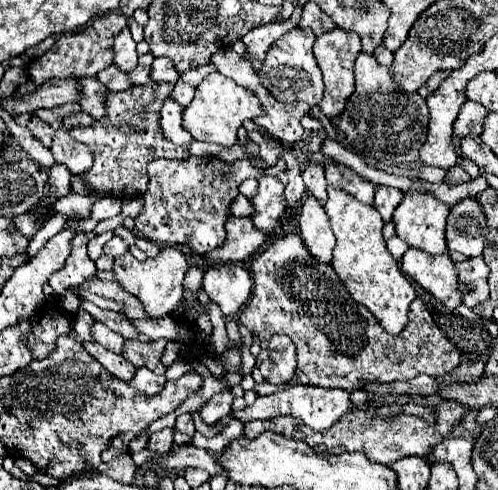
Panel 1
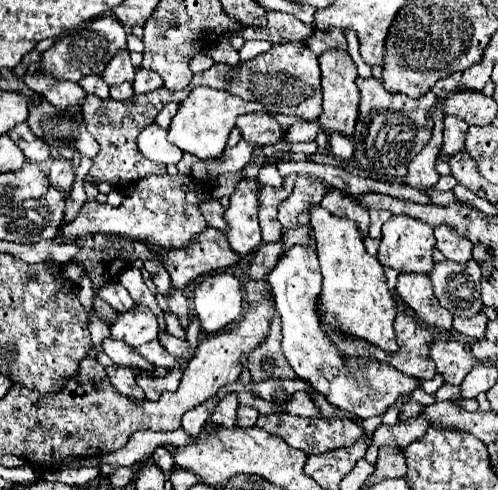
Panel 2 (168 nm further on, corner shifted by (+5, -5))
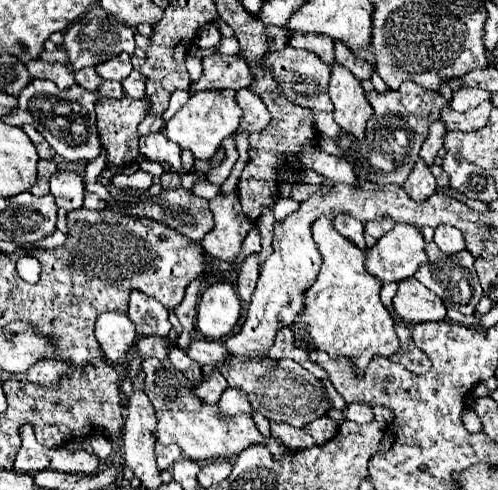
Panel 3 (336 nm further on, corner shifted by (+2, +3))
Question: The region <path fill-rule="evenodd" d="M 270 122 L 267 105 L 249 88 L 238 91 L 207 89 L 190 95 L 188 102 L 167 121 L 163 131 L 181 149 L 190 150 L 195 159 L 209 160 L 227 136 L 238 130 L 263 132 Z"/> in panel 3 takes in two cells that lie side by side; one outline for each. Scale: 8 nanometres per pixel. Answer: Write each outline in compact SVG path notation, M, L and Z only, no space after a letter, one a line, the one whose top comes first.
M249 88L236 91L237 103L242 110L240 129L248 133L263 132L271 122L267 105Z
M207 89L190 95L188 102L167 121L163 131L181 149L190 150L195 159L209 160L221 142L240 129L241 117L236 91Z

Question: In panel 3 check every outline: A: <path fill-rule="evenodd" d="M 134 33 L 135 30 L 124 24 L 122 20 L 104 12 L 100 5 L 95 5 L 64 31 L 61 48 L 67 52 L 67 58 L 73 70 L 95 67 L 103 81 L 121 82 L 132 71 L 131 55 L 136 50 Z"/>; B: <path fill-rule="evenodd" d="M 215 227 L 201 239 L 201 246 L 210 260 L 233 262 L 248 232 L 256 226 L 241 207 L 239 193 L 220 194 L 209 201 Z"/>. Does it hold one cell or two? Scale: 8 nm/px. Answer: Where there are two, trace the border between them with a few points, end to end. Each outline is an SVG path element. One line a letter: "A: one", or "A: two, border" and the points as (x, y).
A: two, border (130, 55), (123, 51), (95, 67)
B: one

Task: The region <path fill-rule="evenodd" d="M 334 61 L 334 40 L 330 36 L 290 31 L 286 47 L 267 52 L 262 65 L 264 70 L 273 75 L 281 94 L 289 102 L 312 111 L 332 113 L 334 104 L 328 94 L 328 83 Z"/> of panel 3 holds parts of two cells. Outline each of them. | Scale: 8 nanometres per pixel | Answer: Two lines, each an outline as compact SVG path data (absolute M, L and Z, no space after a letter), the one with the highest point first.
M290 31L287 45L315 53L328 67L335 61L334 40L330 36Z
M292 46L267 52L262 59L263 69L273 75L281 94L295 104L309 110L320 110L332 113L334 104L328 94L328 83L330 79L331 67L320 60L315 53L305 49L295 49Z

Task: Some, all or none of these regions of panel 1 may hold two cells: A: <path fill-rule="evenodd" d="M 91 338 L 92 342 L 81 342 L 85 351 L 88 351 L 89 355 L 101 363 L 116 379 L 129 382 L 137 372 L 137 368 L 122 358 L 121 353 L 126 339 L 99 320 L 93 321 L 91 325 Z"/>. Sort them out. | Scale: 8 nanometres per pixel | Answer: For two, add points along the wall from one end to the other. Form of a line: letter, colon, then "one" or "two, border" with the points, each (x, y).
A: two, border (92, 342), (97, 342), (109, 350), (120, 354)

